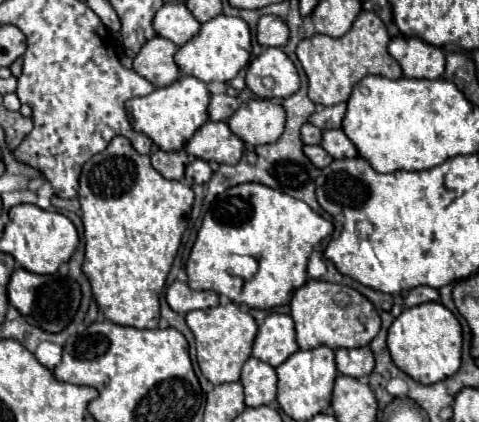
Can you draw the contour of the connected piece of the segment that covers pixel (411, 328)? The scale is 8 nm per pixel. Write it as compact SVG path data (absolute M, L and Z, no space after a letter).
M426 302L414 308L406 308L388 330L388 348L394 364L404 370L408 376L418 380L420 384L436 384L446 376L454 376L462 364L462 326L458 318L440 302Z

